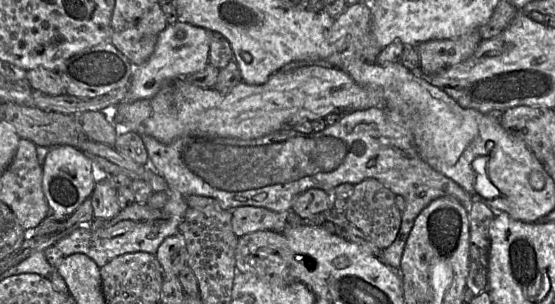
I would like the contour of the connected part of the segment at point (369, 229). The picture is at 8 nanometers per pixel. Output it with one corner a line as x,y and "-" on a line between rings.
366,179
354,186
347,199
345,211
348,221
371,238
381,249
389,247
397,237
401,225
402,212
395,204
396,195
375,179

